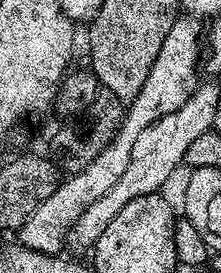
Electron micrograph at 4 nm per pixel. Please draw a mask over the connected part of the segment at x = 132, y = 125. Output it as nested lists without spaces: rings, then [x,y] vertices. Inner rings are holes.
[[[180,16],[175,19],[173,28],[169,28],[169,36],[165,36],[165,44],[161,44],[161,52],[157,52],[157,60],[153,60],[153,68],[149,68],[149,76],[145,76],[145,84],[141,84],[141,92],[126,107],[123,115],[123,123],[119,125],[119,131],[115,139],[108,144],[81,172],[70,175],[66,180],[60,181],[59,187],[49,196],[49,200],[41,200],[37,208],[25,220],[25,224],[17,231],[18,245],[26,250],[36,250],[48,256],[55,256],[67,242],[67,233],[77,224],[77,220],[93,200],[101,200],[117,180],[121,180],[121,172],[125,172],[133,152],[133,140],[145,132],[152,122],[161,120],[161,116],[169,116],[169,112],[177,112],[185,100],[200,85],[199,70],[201,66],[201,35],[205,26],[198,17]]]

